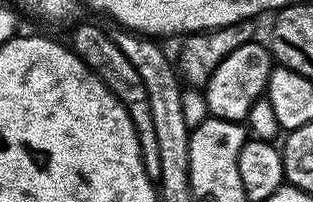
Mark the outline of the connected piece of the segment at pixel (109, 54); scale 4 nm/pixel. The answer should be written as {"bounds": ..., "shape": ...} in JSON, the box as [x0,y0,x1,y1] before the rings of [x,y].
{"bounds":[70,23,160,180],"shape":[[[84,23],[78,26],[70,40],[74,51],[91,69],[98,74],[100,81],[108,85],[108,89],[128,109],[128,113],[134,122],[134,128],[140,141],[144,169],[150,174],[151,179],[158,180],[160,177],[160,152],[156,146],[156,128],[152,126],[152,109],[148,109],[148,89],[144,89],[144,81],[140,81],[140,73],[136,73],[132,61],[120,51],[109,34],[96,25]]]}

